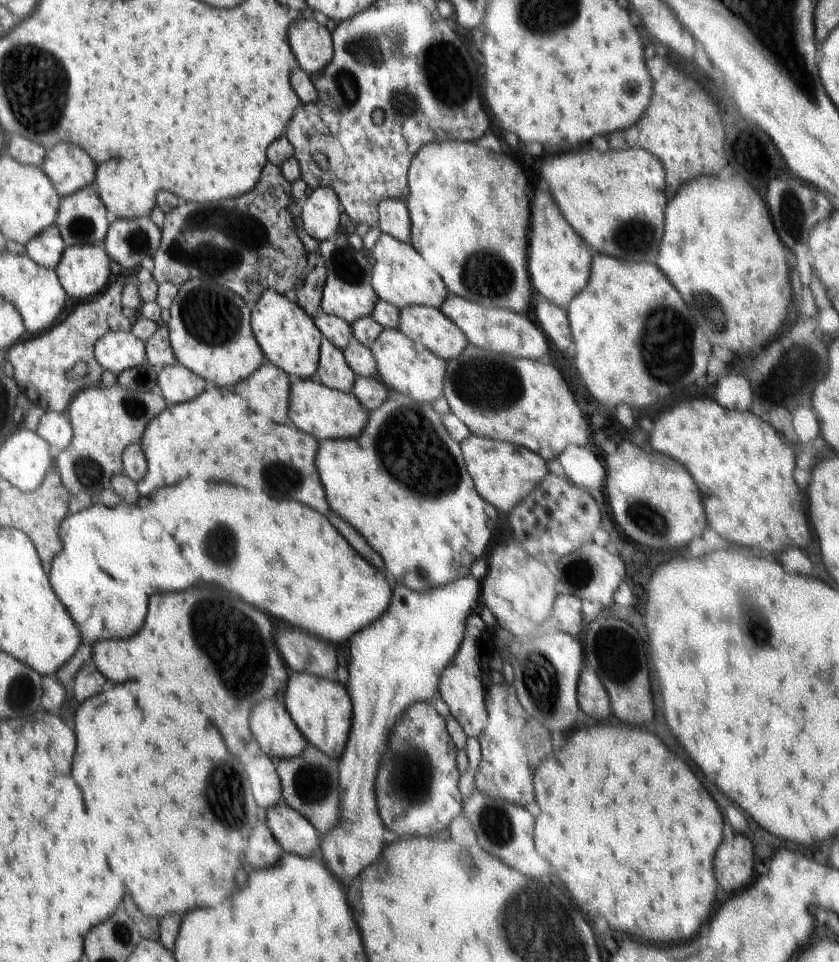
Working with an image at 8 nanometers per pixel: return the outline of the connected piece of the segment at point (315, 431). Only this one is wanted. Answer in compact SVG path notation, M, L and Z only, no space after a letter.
M290 377L290 423L319 442L321 439L358 438L368 424L368 413L353 394L332 390L316 379Z

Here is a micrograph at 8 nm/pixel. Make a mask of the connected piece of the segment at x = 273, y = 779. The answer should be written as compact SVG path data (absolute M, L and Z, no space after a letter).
M262 753L248 761L248 782L257 806L270 808L282 801L282 784L278 776L275 760Z

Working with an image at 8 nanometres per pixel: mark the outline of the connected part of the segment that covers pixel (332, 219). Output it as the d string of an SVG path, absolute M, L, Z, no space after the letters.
M320 186L310 191L302 205L298 224L318 243L338 232L340 209L338 195L332 188Z

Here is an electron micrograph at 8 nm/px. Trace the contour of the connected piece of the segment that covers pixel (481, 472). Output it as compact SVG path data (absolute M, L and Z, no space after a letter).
M471 434L459 445L478 494L500 513L508 514L549 472L546 461L536 452L509 442Z

